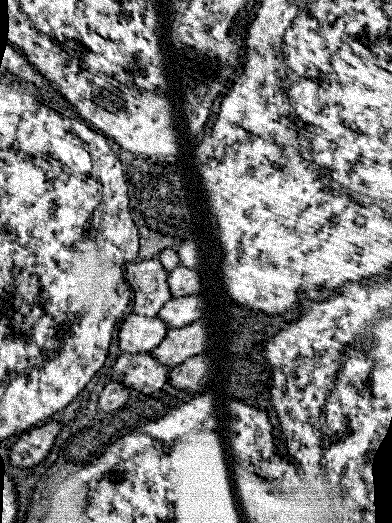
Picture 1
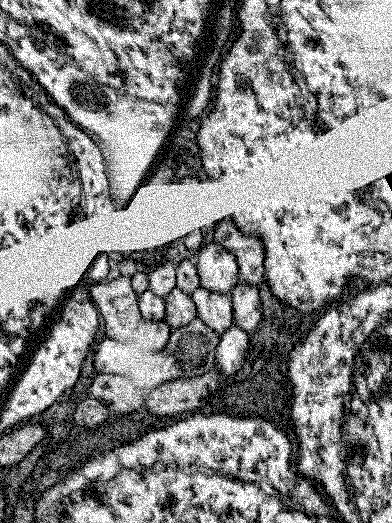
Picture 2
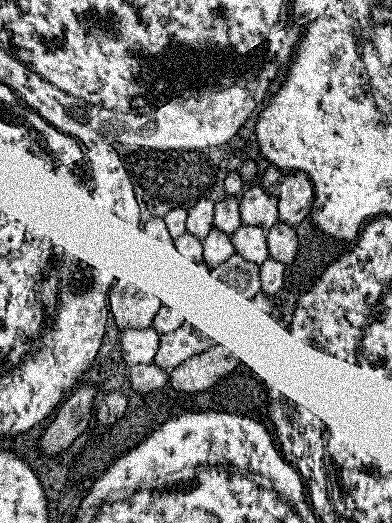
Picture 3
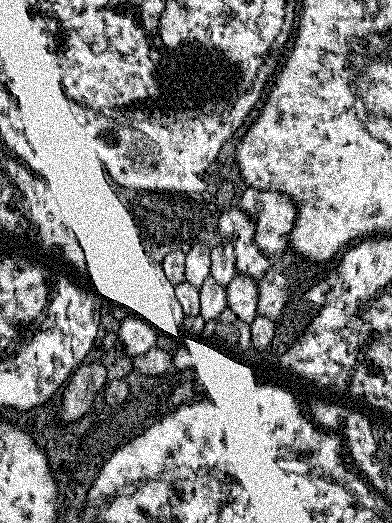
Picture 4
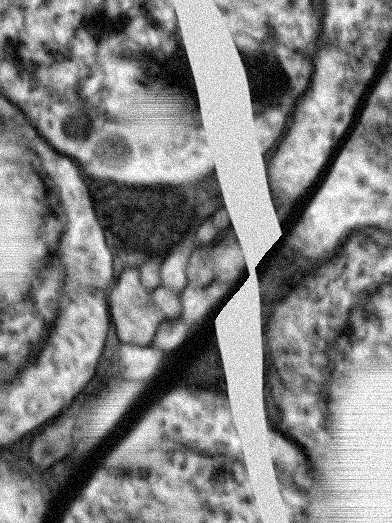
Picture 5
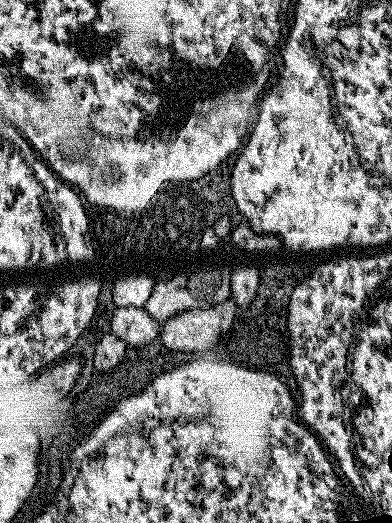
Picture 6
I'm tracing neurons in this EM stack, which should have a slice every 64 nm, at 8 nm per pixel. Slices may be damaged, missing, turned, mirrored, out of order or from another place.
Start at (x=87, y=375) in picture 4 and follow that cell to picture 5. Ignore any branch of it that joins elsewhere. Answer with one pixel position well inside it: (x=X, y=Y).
(x=60, y=439)

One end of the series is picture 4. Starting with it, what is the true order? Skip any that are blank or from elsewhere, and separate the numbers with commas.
4, 3, 5, 6, 2, 1

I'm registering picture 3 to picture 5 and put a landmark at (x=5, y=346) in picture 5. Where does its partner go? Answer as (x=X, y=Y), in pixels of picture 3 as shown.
(x=9, y=341)

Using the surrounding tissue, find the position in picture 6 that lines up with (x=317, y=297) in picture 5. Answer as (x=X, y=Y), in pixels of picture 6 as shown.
(x=329, y=276)

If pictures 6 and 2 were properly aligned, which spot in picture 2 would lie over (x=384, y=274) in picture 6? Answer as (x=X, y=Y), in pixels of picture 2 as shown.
(x=375, y=320)

